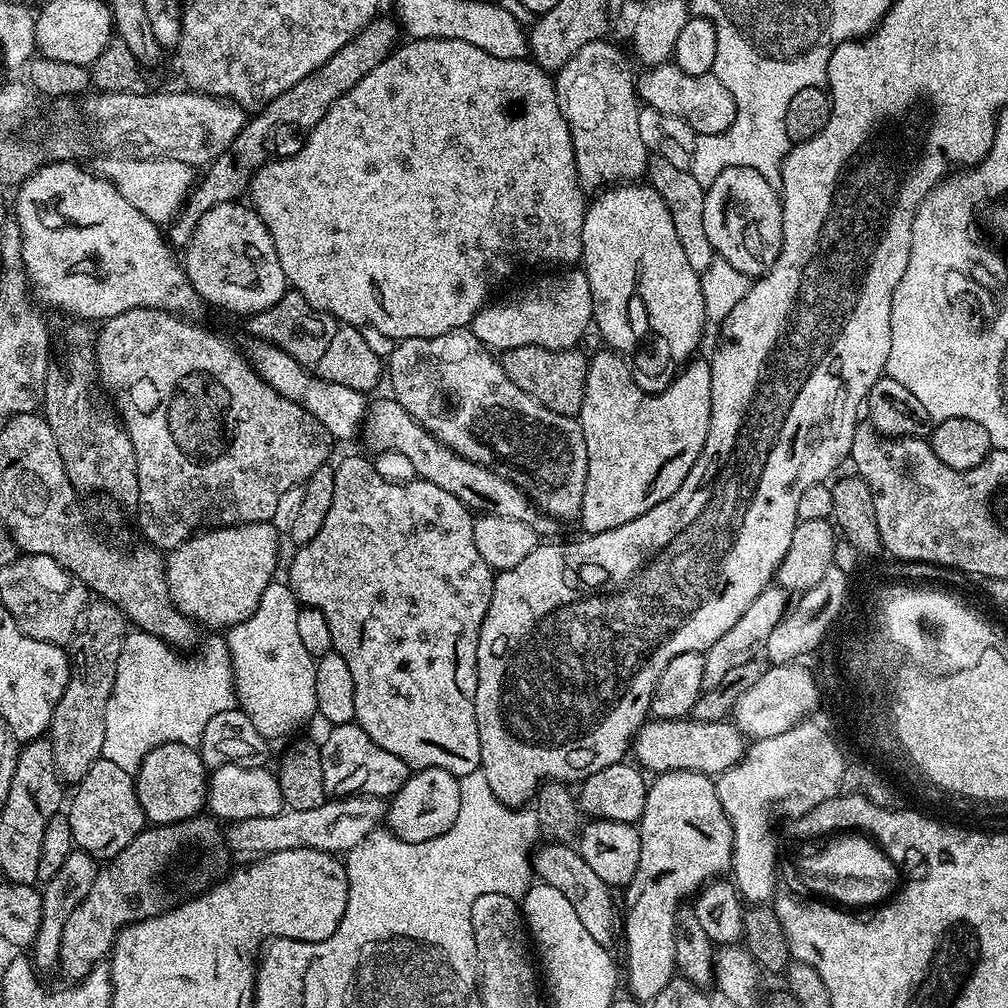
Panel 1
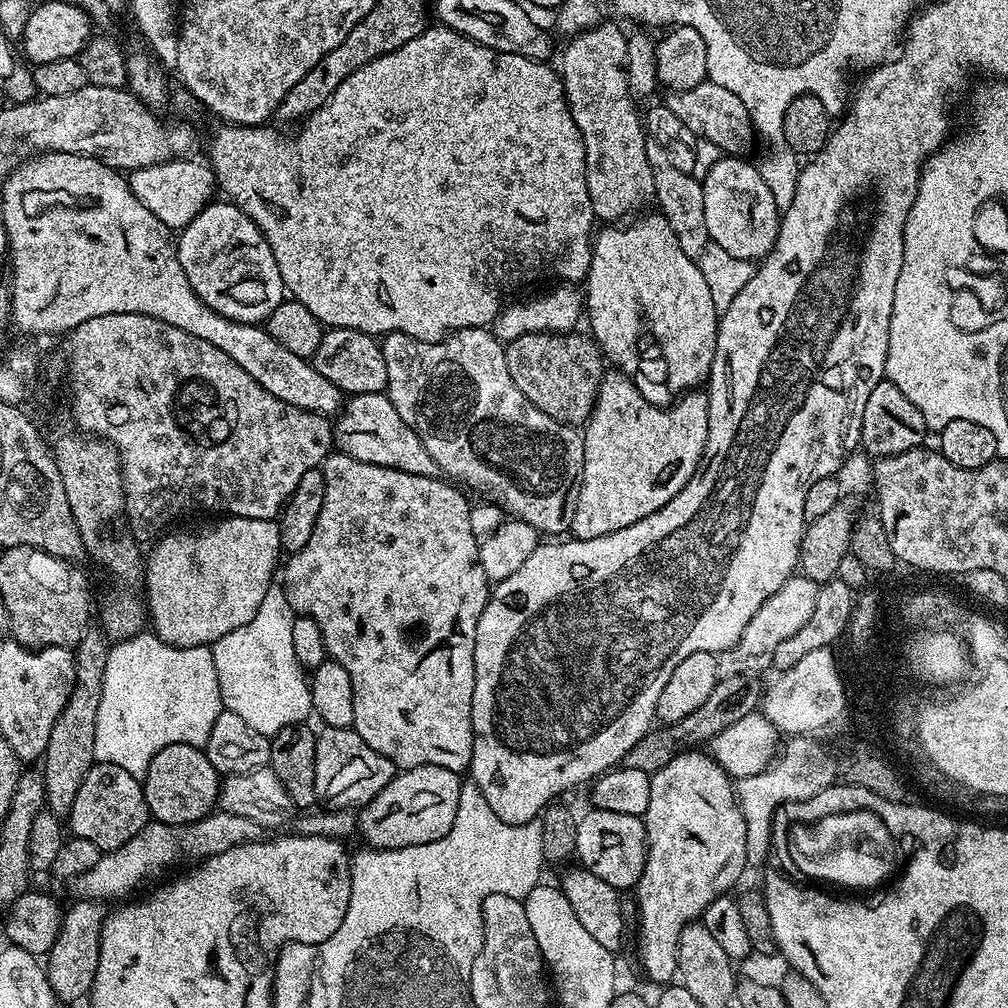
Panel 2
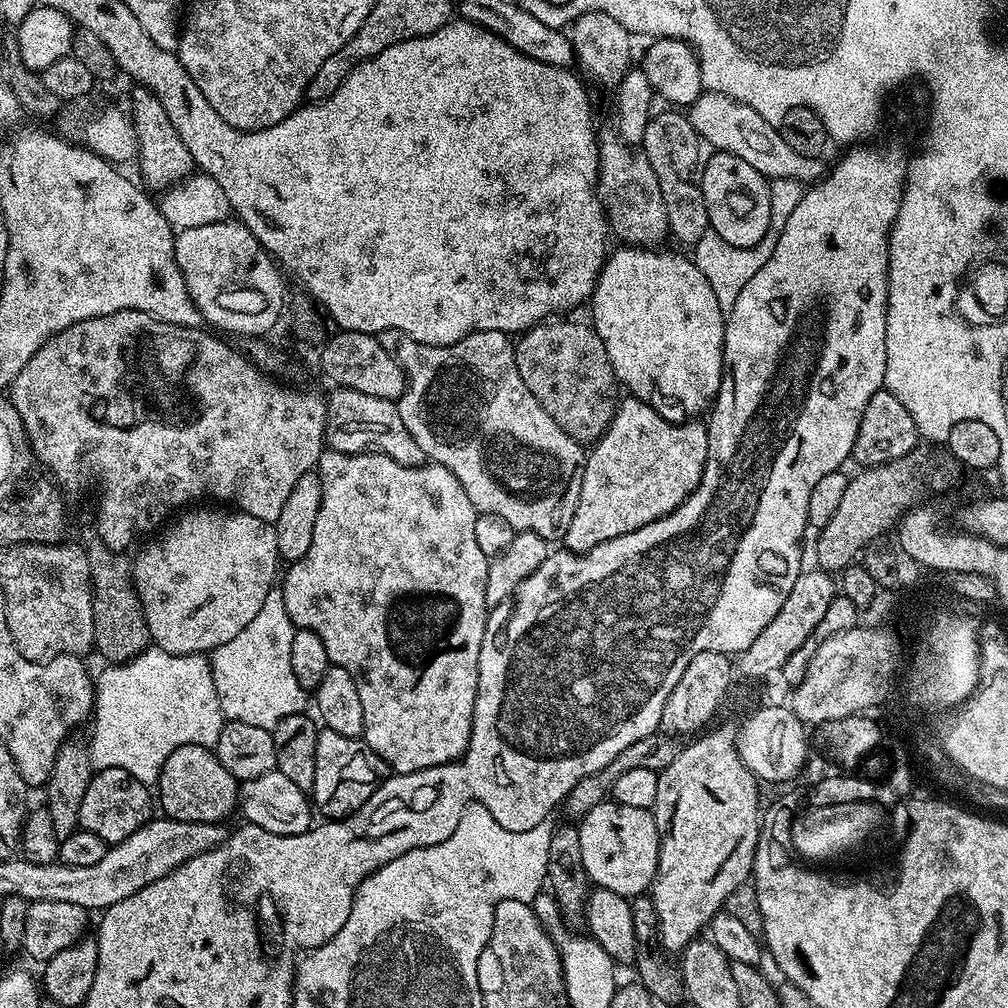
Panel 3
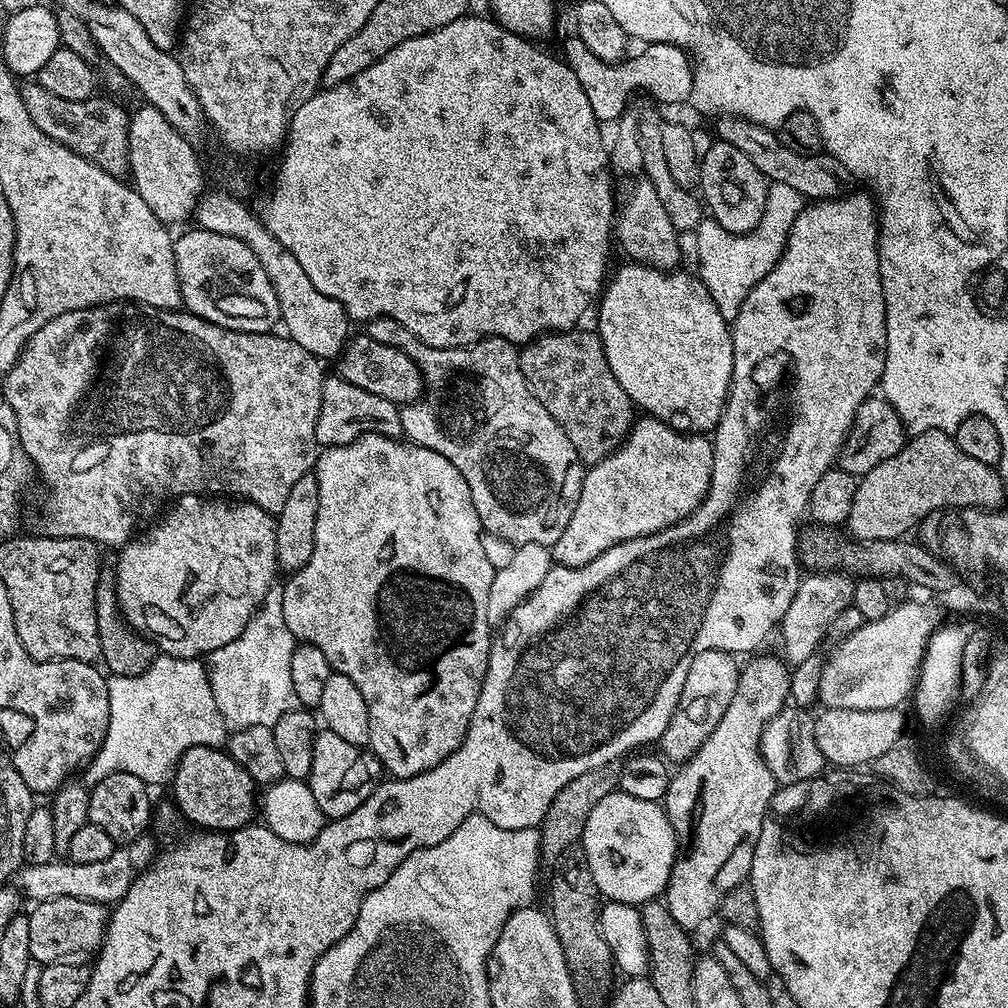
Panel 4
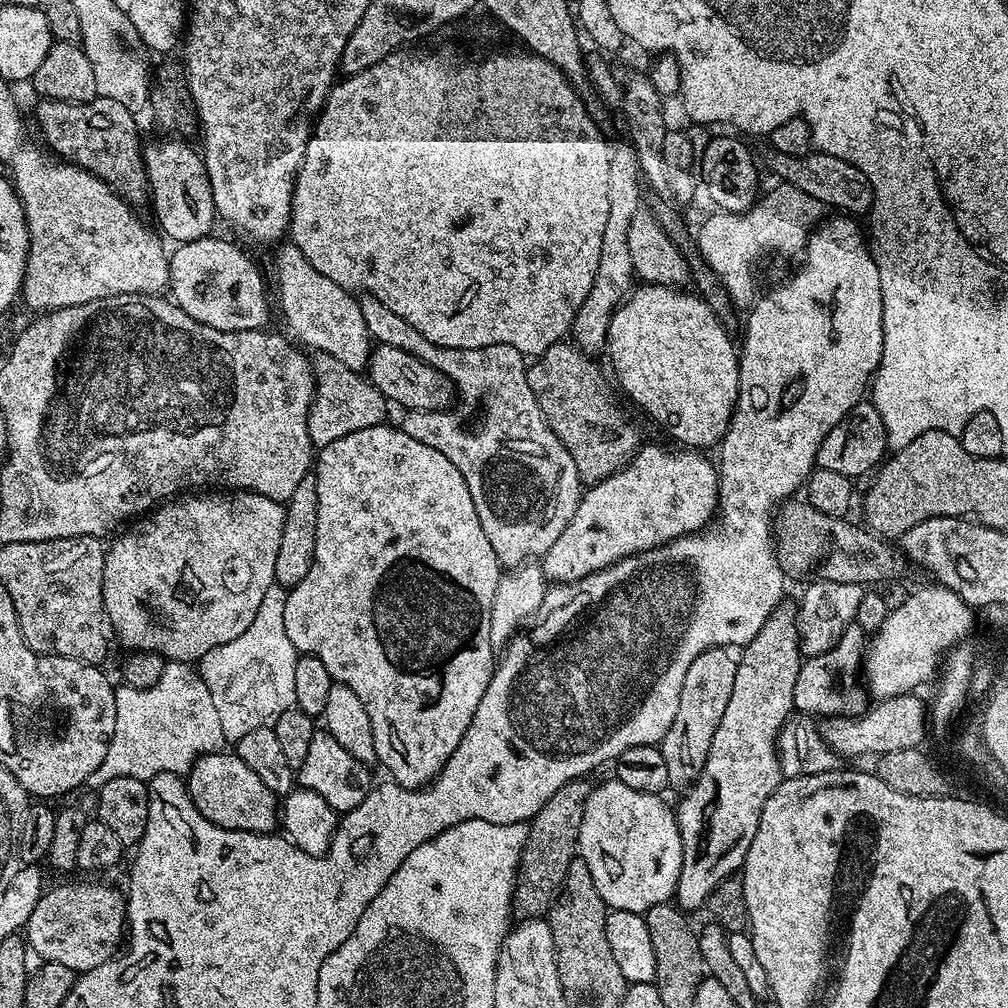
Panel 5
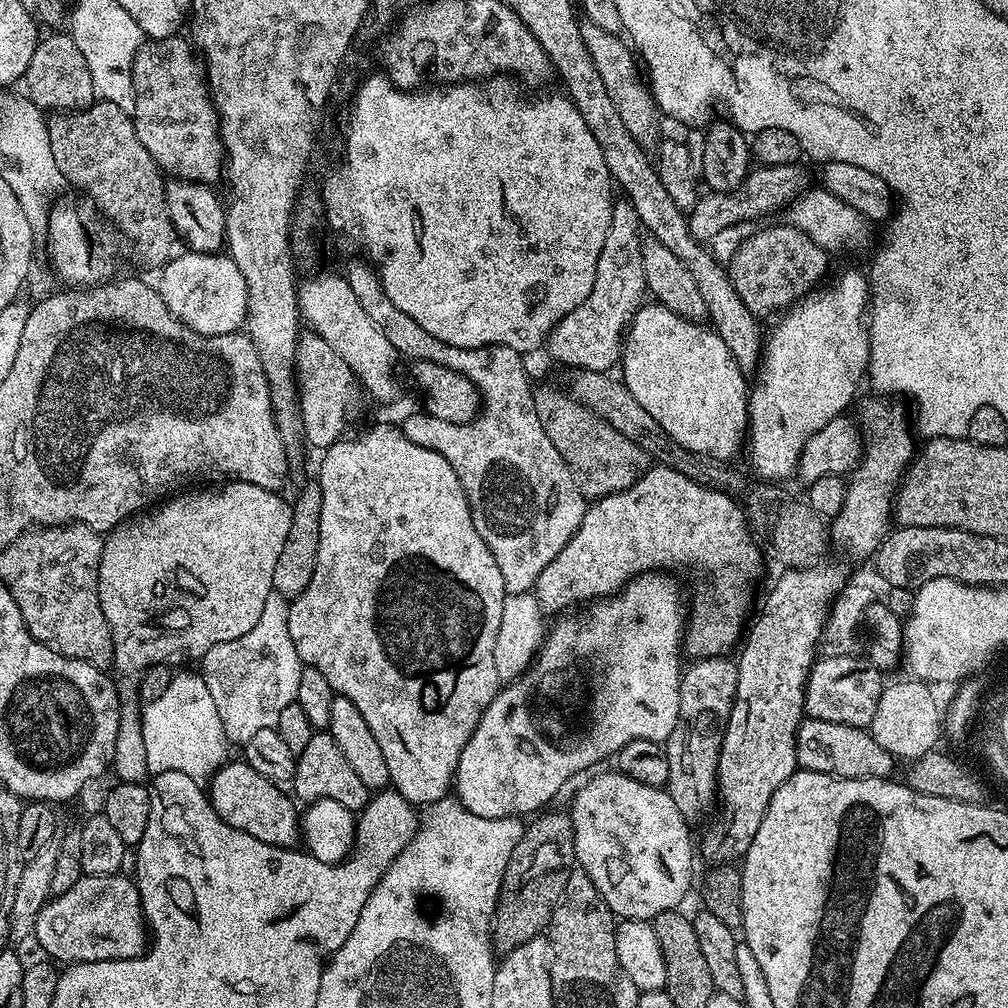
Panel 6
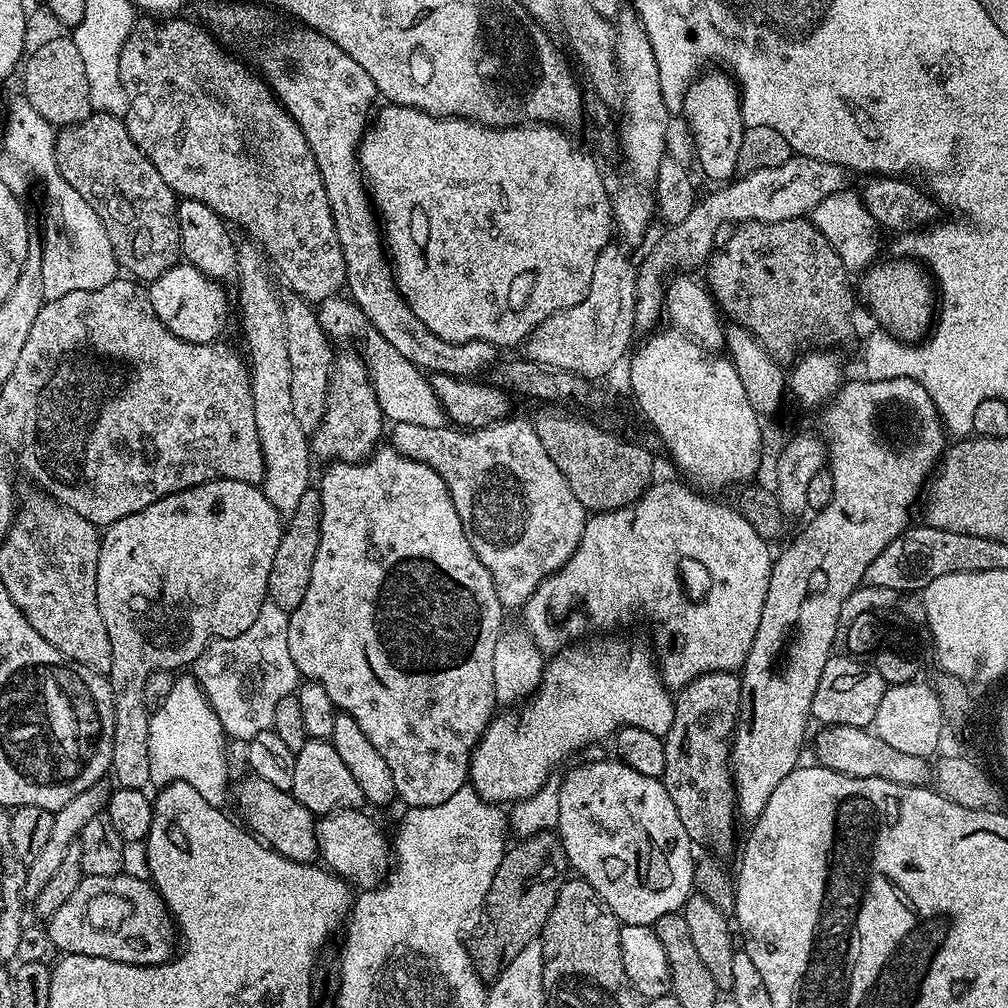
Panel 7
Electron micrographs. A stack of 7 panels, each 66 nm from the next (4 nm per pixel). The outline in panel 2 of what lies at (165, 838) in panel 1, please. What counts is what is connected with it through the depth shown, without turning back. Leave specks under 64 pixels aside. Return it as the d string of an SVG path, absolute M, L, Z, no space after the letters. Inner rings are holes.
M77 899L75 903L76 905L69 912L67 909L67 912L63 915L60 934L46 957L46 975L50 986L54 990L56 999L63 1003L65 1000L68 1004L82 999L83 996L85 999L91 993L92 983L98 970L98 958L100 957L100 926L106 919L106 911L104 912L105 905L103 903L82 899Z

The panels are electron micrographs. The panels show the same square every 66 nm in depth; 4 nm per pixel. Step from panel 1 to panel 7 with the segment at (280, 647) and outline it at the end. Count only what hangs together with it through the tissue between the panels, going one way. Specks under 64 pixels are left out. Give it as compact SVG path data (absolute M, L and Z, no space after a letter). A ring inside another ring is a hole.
M259 631L247 632L245 636L213 640L204 647L204 652L196 659L194 675L200 684L200 692L205 696L207 707L218 714L225 737L249 742L256 734L271 729L274 710L282 698L297 691L301 679L294 666L294 658L288 651L272 653L260 641Z

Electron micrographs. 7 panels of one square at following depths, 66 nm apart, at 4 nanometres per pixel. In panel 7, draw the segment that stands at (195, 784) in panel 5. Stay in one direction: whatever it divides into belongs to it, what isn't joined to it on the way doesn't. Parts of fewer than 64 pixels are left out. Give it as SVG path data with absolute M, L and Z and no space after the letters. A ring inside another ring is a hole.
M253 774L247 776L241 782L240 793L236 796L247 831L263 840L279 856L285 856L299 864L313 863L318 856L317 817L310 810L306 810L306 806L302 806L302 802L298 802L298 798L294 798L291 791L280 790L273 783L263 781Z

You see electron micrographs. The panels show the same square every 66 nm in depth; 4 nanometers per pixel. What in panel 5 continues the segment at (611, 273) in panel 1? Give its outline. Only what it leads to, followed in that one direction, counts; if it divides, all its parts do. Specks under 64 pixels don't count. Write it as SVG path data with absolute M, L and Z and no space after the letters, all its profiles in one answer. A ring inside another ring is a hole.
M641 283L639 286L633 287L629 297L612 313L610 318L610 326L608 327L608 343L606 345L606 353L612 359L612 368L616 371L616 376L620 379L620 384L624 387L624 392L645 412L648 416L653 416L674 439L677 440L677 445L687 446L692 450L709 450L715 449L723 440L728 423L734 419L732 412L736 408L736 399L741 399L742 396L742 381L740 379L740 357L738 348L732 345L732 340L728 337L726 329L720 325L721 317L717 314L710 305L704 301L704 297L697 294L695 291L681 290L679 287L673 286L667 288L661 284L646 284Z

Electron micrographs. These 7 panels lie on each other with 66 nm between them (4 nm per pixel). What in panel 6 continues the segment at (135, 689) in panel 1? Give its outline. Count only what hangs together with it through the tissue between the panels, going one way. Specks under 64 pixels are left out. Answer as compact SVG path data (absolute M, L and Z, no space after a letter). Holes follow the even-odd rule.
M180 670L173 675L170 686L158 694L158 698L147 701L143 705L140 725L144 731L146 742L146 758L154 765L156 772L164 772L167 768L182 770L182 774L190 774L195 780L204 782L213 776L229 759L230 745L226 738L226 730L222 730L222 718L218 718L218 706L214 706L214 698L206 686L203 675L196 676L192 670Z

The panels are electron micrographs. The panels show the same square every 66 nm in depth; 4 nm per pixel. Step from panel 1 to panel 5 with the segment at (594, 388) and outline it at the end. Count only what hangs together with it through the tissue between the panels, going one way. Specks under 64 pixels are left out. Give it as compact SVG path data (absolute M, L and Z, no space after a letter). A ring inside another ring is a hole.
M648 444L637 447L636 455L622 470L610 474L602 482L591 485L581 495L578 510L574 510L574 518L570 518L570 526L562 530L554 546L546 550L542 557L544 579L556 584L572 584L575 580L586 578L603 568L609 568L626 556L633 556L656 548L660 544L668 544L680 536L688 536L691 532L699 532L708 527L718 511L720 494L720 477L715 463L707 460L700 450L676 450L671 452L660 444Z

